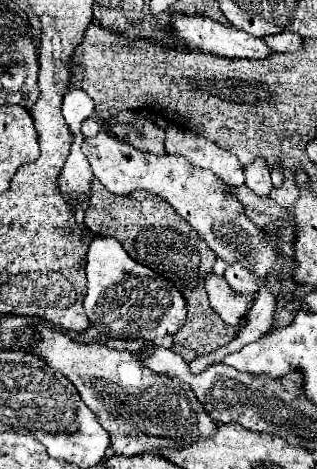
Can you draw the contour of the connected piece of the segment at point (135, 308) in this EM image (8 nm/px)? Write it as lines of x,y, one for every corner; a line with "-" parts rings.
96,236
90,242
86,258
88,294
84,298
84,310
92,326
108,338
122,340
156,340
166,334
176,334
186,322
186,298
168,282
168,278
132,260
126,250
114,238

